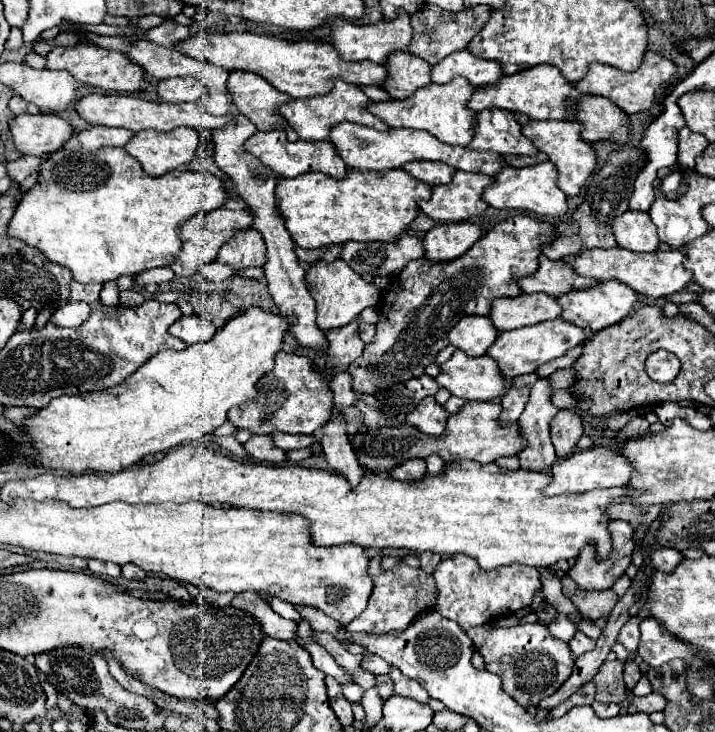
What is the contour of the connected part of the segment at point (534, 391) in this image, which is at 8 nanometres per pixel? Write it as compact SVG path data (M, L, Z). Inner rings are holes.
M539 378L535 386L531 388L531 398L517 422L521 438L525 440L523 450L517 454L521 468L523 470L549 470L553 466L555 458L555 448L551 446L551 418L557 414L557 408L551 404L551 386L545 378Z

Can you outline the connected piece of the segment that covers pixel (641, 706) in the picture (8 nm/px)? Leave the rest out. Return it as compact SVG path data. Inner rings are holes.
M647 694L647 696L635 696L629 704L629 712L645 712L645 714L653 714L653 712L661 712L665 708L665 698L661 694Z

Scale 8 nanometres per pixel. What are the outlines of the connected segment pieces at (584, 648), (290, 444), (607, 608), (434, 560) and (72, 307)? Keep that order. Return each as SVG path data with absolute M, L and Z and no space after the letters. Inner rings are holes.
M575 632L575 636L569 642L569 648L575 657L581 656L583 652L589 652L595 648L595 640L587 638L583 632Z
M271 432L271 440L275 442L275 446L279 446L279 448L283 448L283 450L293 450L293 448L307 448L307 446L311 446L317 438L315 438L315 436L291 436L291 434Z
M567 578L561 580L563 582L563 592L571 598L571 602L579 608L579 612L589 618L589 620L597 620L597 618L607 618L609 612L613 610L613 606L617 604L617 594L613 590L605 590L605 592L577 592L575 584L569 582Z
M427 552L427 554L419 554L419 558L421 558L421 568L423 568L425 572L429 572L429 574L433 574L433 572L437 570L439 562L443 560L443 558L441 558L441 554L435 554L435 552Z
M69 302L65 306L61 306L59 310L55 310L49 318L49 322L53 322L55 326L77 326L79 322L87 320L91 312L91 304L87 302Z

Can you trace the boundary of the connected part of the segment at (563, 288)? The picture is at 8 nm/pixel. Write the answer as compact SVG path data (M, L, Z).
M545 256L539 258L539 268L535 274L517 280L521 290L532 293L545 293L550 296L561 296L563 292L579 290L579 288L593 288L599 282L593 278L579 276L571 264L565 260L547 260Z

